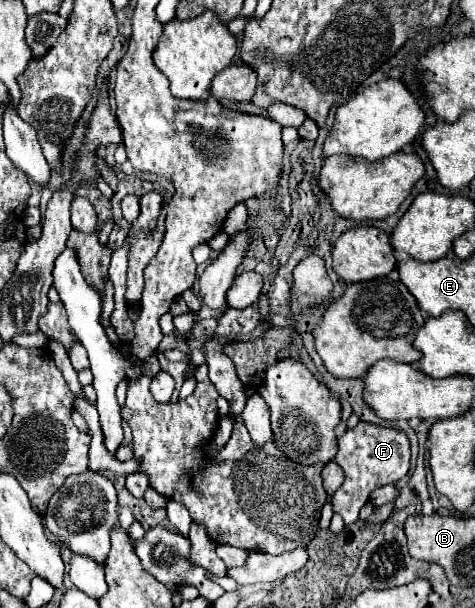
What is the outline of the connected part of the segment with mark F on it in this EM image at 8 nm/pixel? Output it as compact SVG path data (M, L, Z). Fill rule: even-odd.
M359 421L353 429L345 431L339 437L339 451L335 455L335 461L345 471L345 481L333 495L331 503L335 513L343 517L345 525L351 525L359 519L359 509L369 501L371 493L377 487L395 485L399 479L403 479L409 473L411 467L409 437L401 429Z

